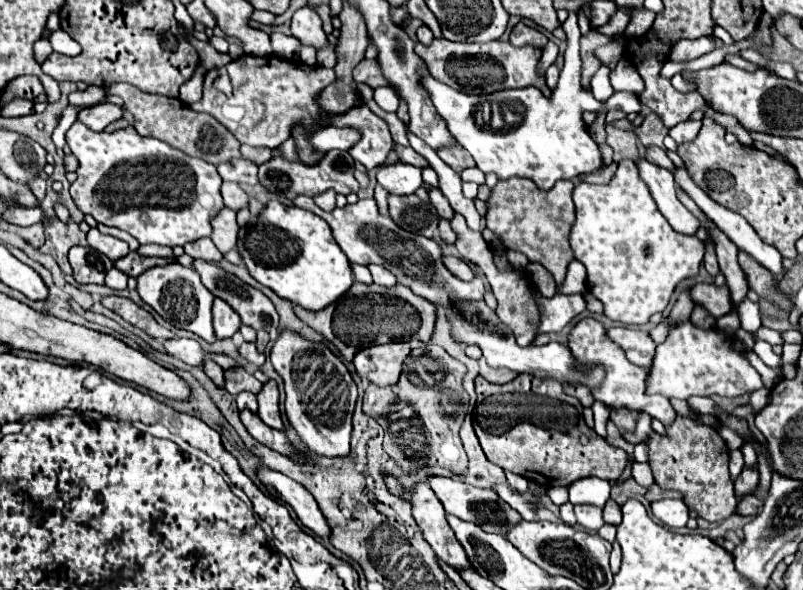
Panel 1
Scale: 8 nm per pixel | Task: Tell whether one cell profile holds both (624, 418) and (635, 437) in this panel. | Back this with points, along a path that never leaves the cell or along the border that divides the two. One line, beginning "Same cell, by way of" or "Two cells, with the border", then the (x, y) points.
Two cells, with the border (623, 434), (624, 431), (634, 430), (635, 422), (637, 421), (637, 418), (639, 417), (640, 413)

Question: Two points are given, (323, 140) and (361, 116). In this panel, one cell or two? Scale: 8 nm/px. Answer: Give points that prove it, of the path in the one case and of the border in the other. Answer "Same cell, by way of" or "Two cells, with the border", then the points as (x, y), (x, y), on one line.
Two cells, with the border (331, 126), (341, 128), (348, 126), (359, 131), (359, 134), (361, 134), (360, 141), (358, 141), (356, 145), (351, 146), (350, 152)

